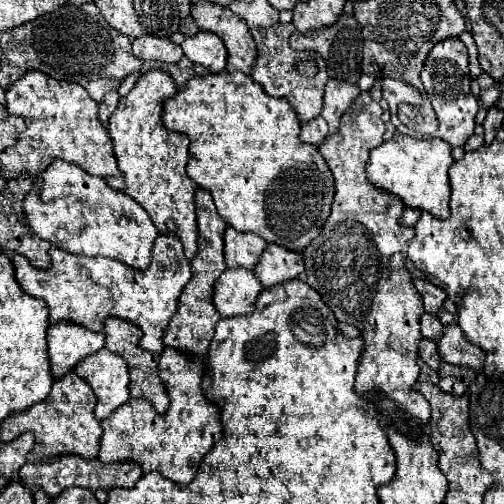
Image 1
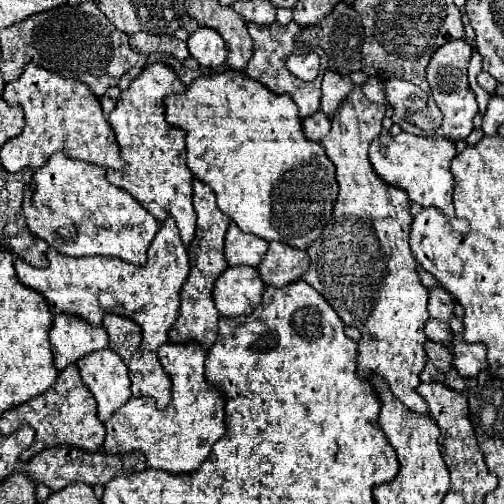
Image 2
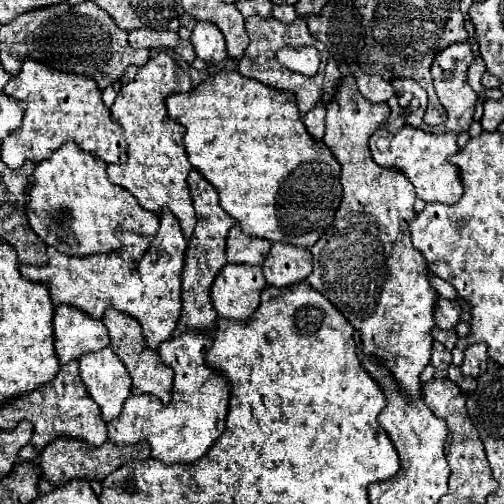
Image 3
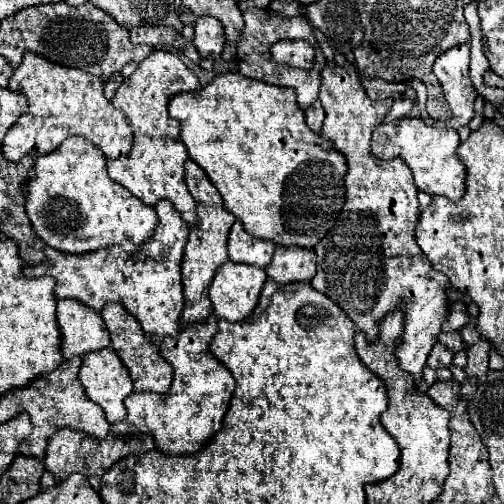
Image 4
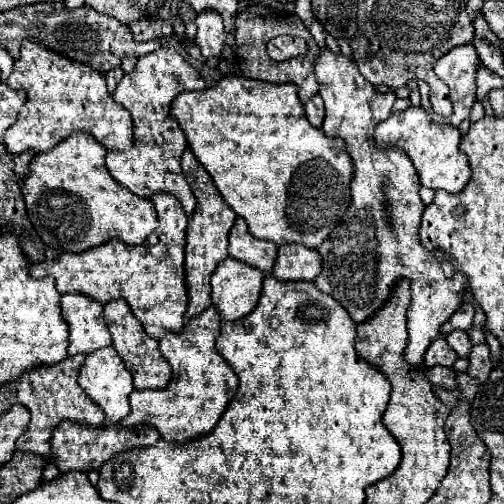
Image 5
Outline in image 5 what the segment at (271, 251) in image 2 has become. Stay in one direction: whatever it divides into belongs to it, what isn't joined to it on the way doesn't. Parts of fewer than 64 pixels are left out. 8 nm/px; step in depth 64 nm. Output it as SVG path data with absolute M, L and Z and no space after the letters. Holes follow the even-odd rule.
M302 244L278 246L272 274L278 280L314 280L320 274L320 254Z

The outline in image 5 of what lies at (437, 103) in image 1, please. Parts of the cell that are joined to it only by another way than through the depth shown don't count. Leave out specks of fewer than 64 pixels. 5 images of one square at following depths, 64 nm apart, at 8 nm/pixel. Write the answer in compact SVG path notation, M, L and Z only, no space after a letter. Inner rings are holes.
M464 44L464 48L452 48L452 52L444 54L436 62L436 76L446 82L450 88L450 102L454 114L450 116L452 126L460 126L460 122L468 120L470 108L476 100L476 68L480 60L476 56L476 48L472 44Z

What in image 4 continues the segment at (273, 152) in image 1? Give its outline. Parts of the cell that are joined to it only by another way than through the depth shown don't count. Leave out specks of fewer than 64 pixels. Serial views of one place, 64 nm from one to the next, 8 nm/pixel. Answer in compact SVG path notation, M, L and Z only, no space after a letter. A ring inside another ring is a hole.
M228 72L216 76L196 92L174 94L170 98L168 112L182 124L180 136L188 148L190 160L206 172L220 192L224 208L244 224L244 230L250 236L270 240L280 246L300 248L314 248L324 238L332 220L344 206L346 162L338 150L324 146L322 138L306 126L304 112L296 104L296 92L292 88L278 88ZM298 220L306 220L306 224L310 224L308 230L292 230L290 224L296 224Z

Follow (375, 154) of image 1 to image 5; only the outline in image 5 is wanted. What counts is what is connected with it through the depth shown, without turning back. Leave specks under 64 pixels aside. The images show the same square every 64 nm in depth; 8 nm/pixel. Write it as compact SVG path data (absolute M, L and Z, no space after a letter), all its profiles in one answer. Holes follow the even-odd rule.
M408 108L388 120L380 122L374 130L374 140L380 150L386 148L400 148L412 160L420 184L432 190L446 190L450 194L460 194L470 180L470 166L468 158L460 152L460 132L452 124L434 124L422 108Z

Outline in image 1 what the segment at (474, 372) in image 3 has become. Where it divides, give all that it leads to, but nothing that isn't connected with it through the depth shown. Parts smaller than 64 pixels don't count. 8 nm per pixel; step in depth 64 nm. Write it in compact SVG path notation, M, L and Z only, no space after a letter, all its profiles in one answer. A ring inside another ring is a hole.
M456 324L444 326L444 332L438 340L438 354L442 362L454 366L468 366L474 368L476 372L480 372L484 364L484 352L476 348L476 344L468 342L464 332Z

